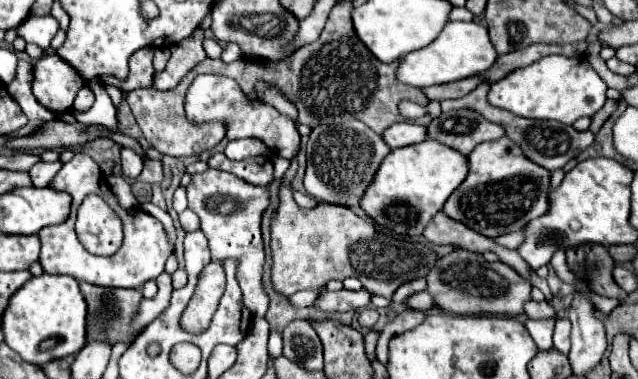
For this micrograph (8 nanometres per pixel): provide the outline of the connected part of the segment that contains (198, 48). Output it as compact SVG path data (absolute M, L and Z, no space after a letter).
M196 28L194 34L190 38L186 38L184 42L172 46L172 56L168 60L168 66L164 72L156 74L156 82L154 88L158 90L172 90L178 86L178 82L202 60L206 60L206 52L202 48L204 42L204 30Z

